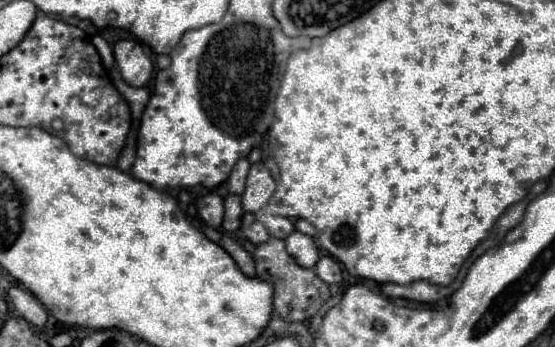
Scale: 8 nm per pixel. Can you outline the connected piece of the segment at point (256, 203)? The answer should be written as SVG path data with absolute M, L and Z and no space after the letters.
M253 163L247 175L247 185L241 195L241 205L247 213L257 213L267 205L269 197L275 193L275 181L263 163Z

